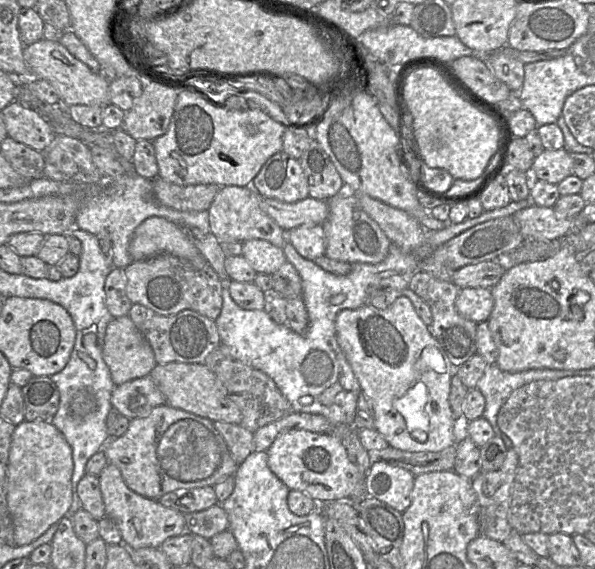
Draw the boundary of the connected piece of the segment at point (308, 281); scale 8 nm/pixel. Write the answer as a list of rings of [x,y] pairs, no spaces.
[[[529,195],[526,200],[511,201],[504,207],[484,210],[478,217],[448,223],[441,230],[424,229],[421,251],[404,251],[391,243],[383,261],[377,264],[350,263],[351,271],[343,276],[325,271],[286,242],[283,247],[286,259],[296,268],[302,281],[302,299],[309,316],[308,330],[299,335],[287,324],[274,322],[263,309],[245,310],[239,307],[232,299],[228,285],[223,283],[222,309],[215,319],[220,344],[228,347],[234,358],[268,375],[290,403],[292,412],[322,415],[333,427],[353,427],[362,390],[337,340],[335,320],[338,313],[366,305],[376,291],[408,288],[413,275],[420,270],[420,257],[426,257],[440,245],[477,224],[513,215],[530,205],[535,204]]]

